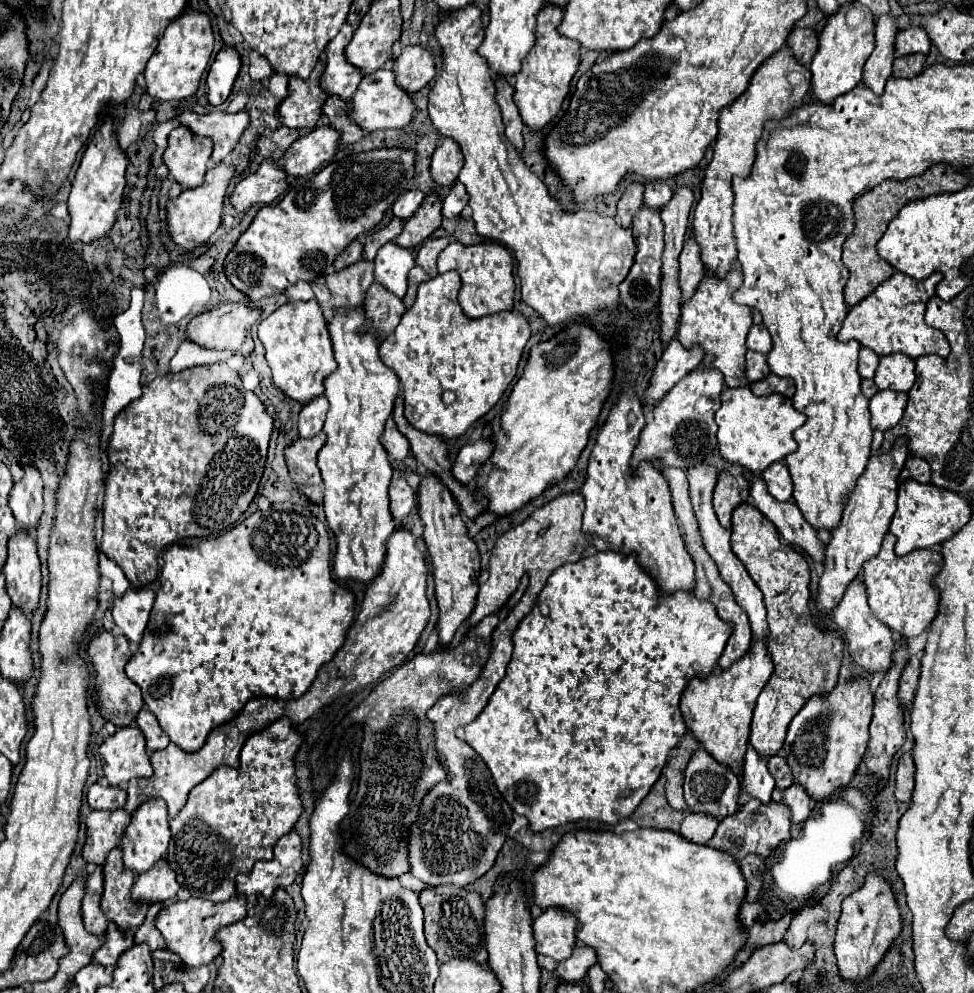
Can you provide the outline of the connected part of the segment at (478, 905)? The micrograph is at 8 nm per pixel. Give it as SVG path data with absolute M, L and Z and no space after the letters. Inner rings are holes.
M453 885L427 887L425 891L421 891L419 901L425 911L425 937L429 947L435 951L439 963L445 963L453 957L475 959L481 965L487 963L485 933L483 933L485 905L477 891L459 889Z

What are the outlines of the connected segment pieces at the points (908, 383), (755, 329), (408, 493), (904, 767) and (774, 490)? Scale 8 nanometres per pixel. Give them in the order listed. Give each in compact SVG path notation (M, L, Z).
M885 355L875 371L875 385L879 389L893 389L893 391L909 391L915 383L915 361L907 355Z
M751 325L747 333L747 347L759 353L771 351L771 335L769 331L765 331L765 325Z
M393 471L393 479L389 485L389 499L391 499L391 513L395 519L407 517L407 513L417 505L415 493L407 485L403 471Z
M903 753L899 759L897 767L897 787L895 787L895 797L903 803L911 799L915 787L915 761L911 753Z
M783 461L773 463L773 467L767 467L763 471L763 479L767 483L769 493L777 501L789 501L793 497L793 481L789 479L789 471Z

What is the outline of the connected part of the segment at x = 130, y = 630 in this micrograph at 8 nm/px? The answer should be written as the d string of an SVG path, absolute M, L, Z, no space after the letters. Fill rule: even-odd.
M129 589L123 597L115 599L111 609L115 625L123 629L125 637L131 643L141 643L153 607L153 599L155 593L149 589Z

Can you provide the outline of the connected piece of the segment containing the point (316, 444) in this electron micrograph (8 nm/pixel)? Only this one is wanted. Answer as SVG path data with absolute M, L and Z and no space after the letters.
M321 431L311 439L297 439L285 449L285 459L289 467L289 477L299 485L323 485L319 467L317 467L317 453L325 445L327 435Z

